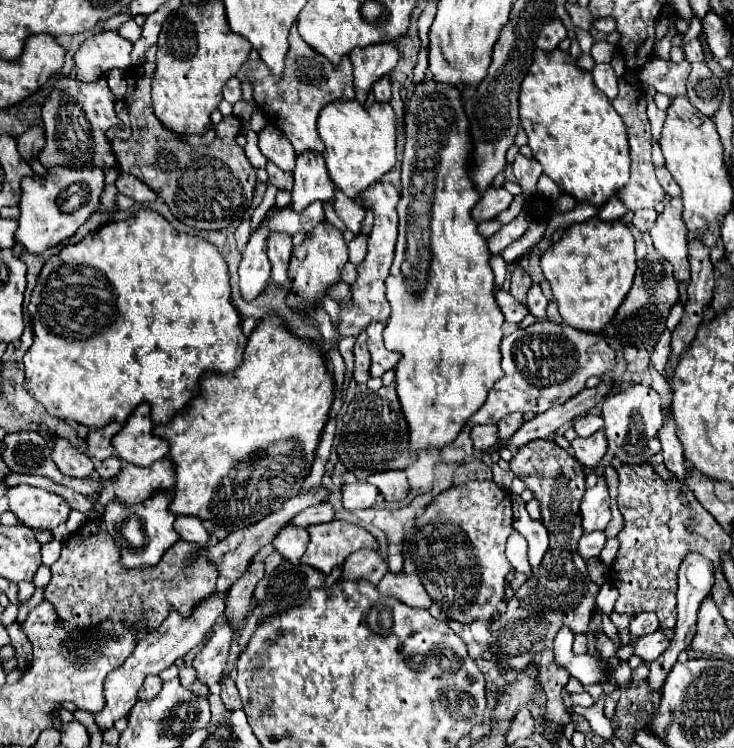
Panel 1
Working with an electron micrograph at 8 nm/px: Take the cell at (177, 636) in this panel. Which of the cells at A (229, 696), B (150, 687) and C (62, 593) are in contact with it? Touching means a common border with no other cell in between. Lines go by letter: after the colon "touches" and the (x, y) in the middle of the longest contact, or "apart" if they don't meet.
A: apart
B: touches (142, 683)
C: touches (179, 612)

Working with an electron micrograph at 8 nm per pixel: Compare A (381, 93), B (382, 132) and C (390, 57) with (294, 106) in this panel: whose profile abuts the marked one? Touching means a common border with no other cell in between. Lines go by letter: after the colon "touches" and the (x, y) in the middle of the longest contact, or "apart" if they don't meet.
A: apart
B: touches (319, 115)
C: touches (353, 76)

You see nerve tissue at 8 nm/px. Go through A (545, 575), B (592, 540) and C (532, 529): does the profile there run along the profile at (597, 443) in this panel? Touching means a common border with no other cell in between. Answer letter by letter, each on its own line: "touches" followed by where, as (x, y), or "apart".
A: touches (576, 460)
B: apart
C: apart

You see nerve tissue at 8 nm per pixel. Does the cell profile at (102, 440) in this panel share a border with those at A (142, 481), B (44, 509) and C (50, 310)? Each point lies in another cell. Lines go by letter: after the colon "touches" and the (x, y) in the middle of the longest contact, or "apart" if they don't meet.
A: apart
B: apart
C: touches (106, 424)

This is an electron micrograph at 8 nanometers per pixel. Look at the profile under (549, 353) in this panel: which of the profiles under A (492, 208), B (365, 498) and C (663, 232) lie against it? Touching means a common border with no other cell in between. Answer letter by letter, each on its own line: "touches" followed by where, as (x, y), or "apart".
A: apart
B: apart
C: apart

